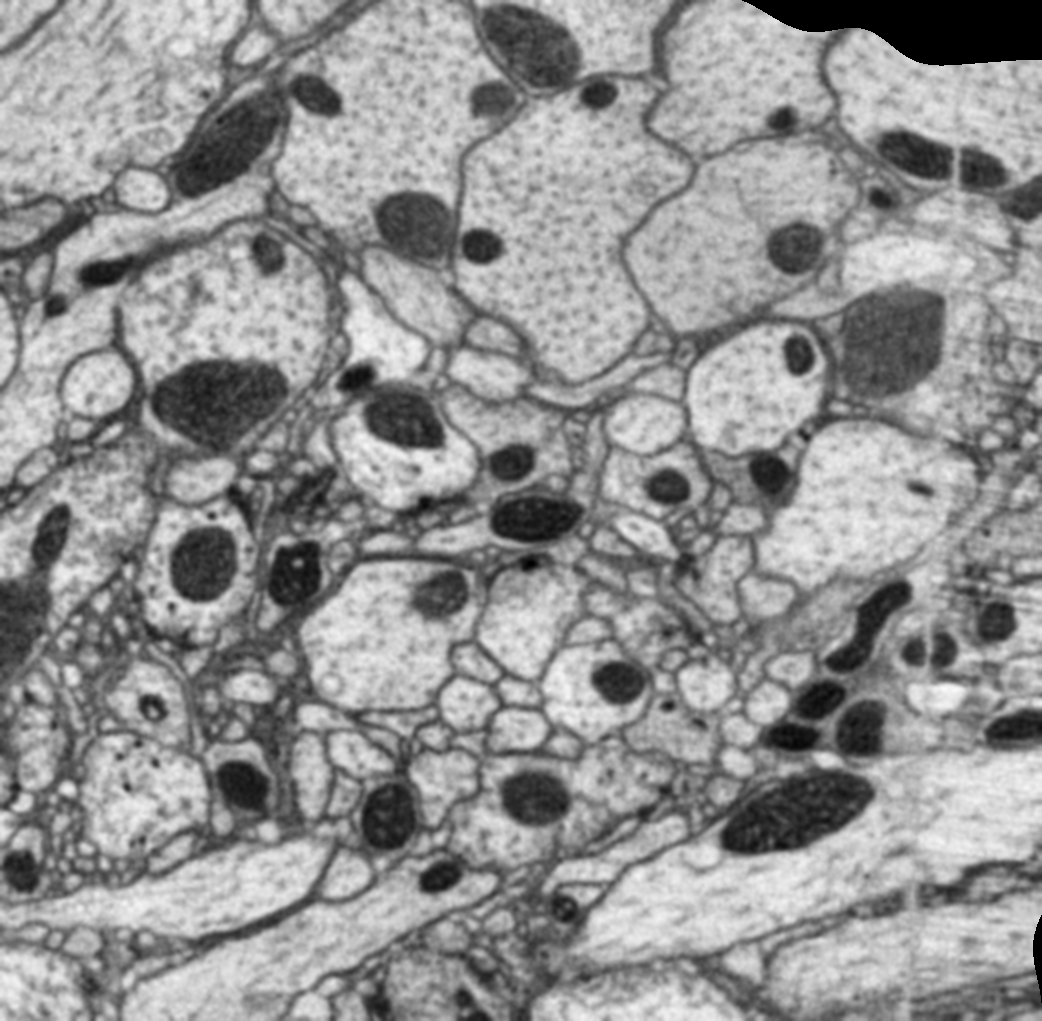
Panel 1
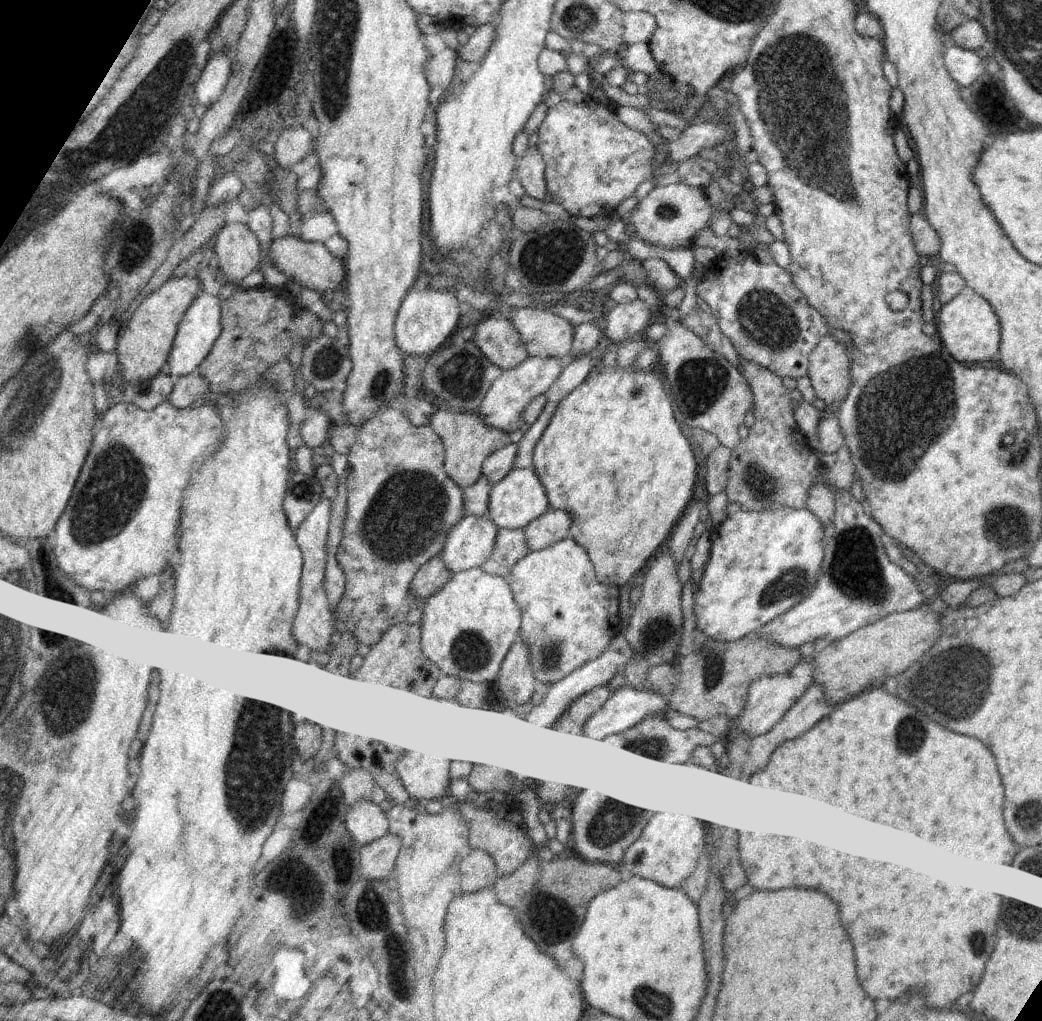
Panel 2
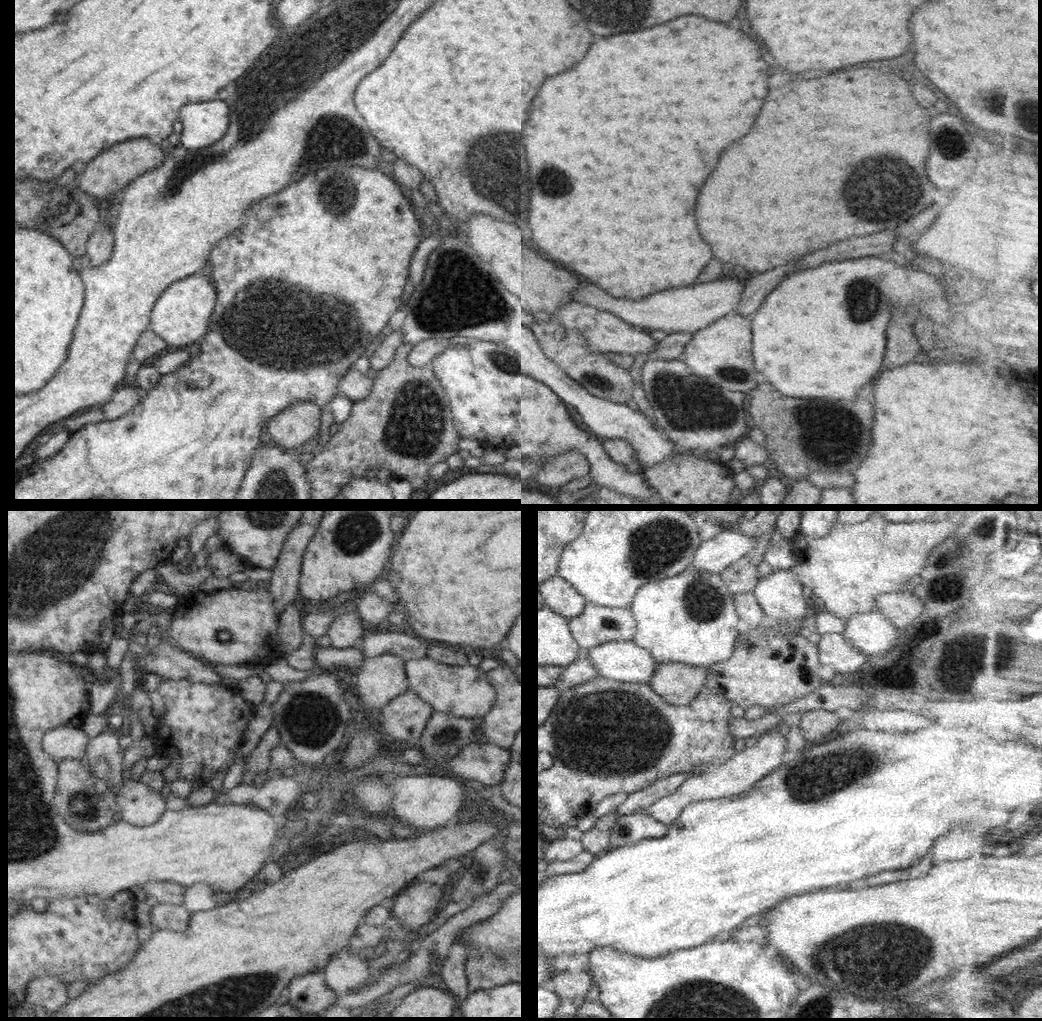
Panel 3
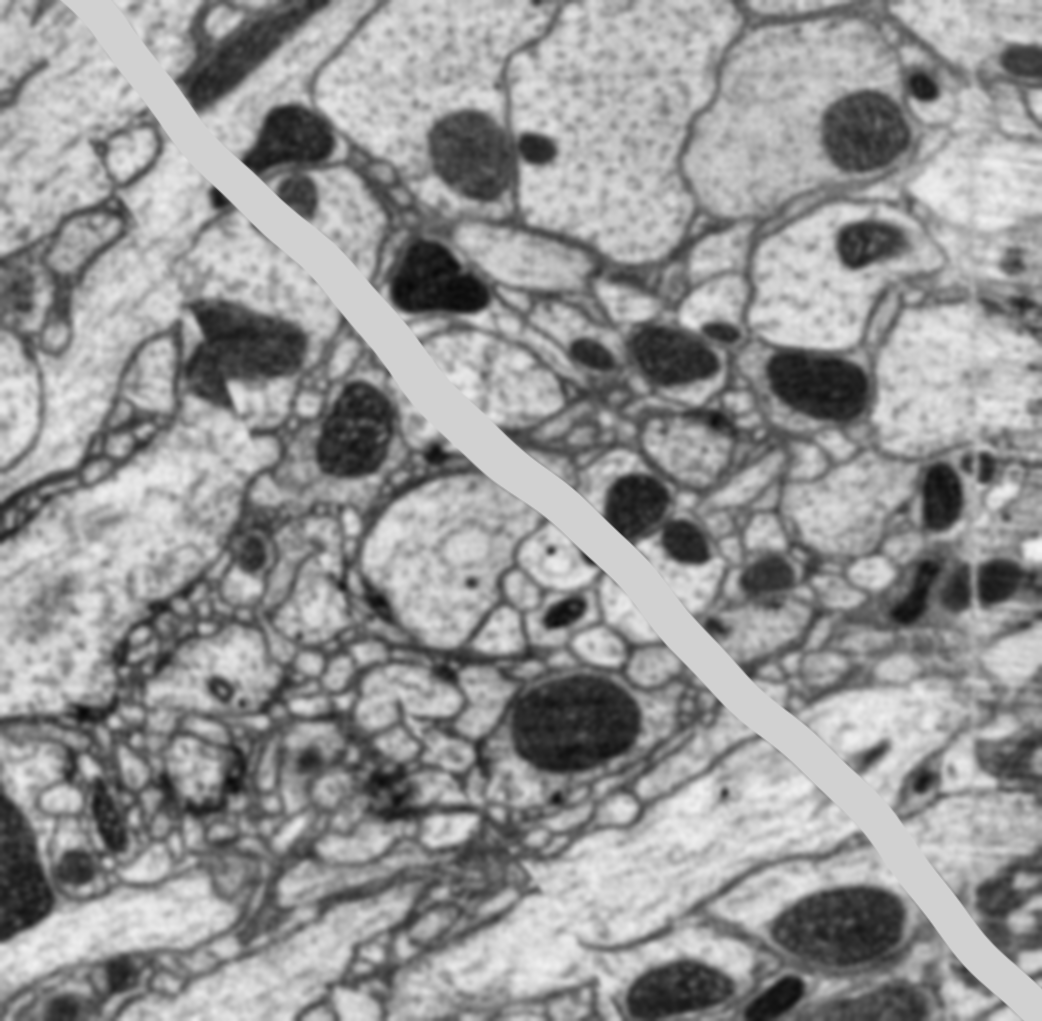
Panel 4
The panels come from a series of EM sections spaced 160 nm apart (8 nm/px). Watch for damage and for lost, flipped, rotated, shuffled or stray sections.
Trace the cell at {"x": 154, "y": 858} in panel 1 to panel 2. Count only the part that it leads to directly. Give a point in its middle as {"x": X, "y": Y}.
{"x": 529, "y": 167}

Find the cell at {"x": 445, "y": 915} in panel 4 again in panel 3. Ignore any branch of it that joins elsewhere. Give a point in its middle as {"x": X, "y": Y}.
{"x": 419, "y": 904}

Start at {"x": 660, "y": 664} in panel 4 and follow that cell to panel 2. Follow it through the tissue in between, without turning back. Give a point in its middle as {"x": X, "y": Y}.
{"x": 431, "y": 577}

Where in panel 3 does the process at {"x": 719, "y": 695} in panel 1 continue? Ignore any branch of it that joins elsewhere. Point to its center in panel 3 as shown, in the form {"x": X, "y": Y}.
{"x": 780, "y": 595}

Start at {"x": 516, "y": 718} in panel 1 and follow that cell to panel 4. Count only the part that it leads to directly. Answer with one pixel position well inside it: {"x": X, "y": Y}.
{"x": 597, "y": 646}

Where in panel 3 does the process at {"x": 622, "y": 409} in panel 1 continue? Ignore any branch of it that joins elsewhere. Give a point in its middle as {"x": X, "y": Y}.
{"x": 722, "y": 353}

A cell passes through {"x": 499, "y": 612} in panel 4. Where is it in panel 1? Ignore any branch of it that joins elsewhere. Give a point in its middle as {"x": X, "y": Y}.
{"x": 466, "y": 706}

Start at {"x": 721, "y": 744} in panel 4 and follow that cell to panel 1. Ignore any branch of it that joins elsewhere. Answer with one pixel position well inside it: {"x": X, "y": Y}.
{"x": 651, "y": 837}

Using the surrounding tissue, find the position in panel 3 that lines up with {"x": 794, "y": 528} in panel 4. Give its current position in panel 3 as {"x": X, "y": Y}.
{"x": 817, "y": 581}

